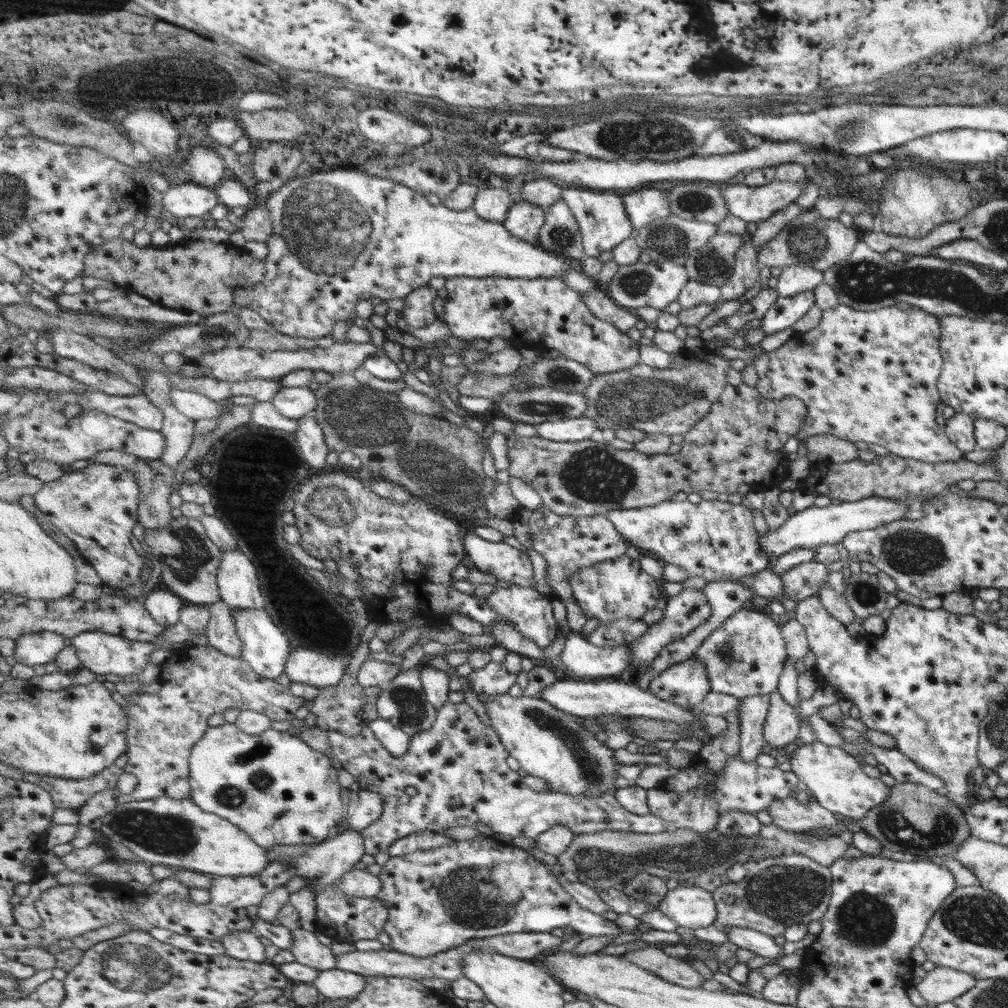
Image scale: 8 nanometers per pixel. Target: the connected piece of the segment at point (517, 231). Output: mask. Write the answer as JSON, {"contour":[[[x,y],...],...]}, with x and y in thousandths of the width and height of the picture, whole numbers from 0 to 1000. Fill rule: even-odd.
{"contour":[[[515,197],[500,222],[513,236],[532,243],[536,241],[539,225],[543,222],[543,211],[532,201]]]}

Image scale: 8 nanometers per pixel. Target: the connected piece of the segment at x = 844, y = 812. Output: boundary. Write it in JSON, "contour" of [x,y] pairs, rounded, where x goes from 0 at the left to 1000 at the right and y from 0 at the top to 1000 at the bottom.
{"contour":[[[813,736],[798,738],[782,751],[786,759],[784,765],[802,781],[801,786],[815,802],[834,812],[845,815],[855,813],[861,804],[883,790],[883,781],[871,772],[860,770],[853,761],[854,754],[831,740],[818,740]]]}

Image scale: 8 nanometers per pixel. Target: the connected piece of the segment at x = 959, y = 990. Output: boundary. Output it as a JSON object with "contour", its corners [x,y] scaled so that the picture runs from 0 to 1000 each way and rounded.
{"contour":[[[930,958],[919,965],[909,981],[920,993],[933,996],[945,994],[948,989],[963,982],[968,977],[968,973],[959,964]]]}

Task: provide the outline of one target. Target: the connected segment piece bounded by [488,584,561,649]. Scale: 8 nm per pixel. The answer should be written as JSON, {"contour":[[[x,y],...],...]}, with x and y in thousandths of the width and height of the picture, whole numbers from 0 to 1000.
{"contour":[[[514,579],[504,583],[495,583],[490,589],[486,589],[484,597],[498,611],[498,614],[510,617],[511,624],[532,636],[536,643],[544,643],[552,639],[552,635],[556,633],[557,623],[550,611],[548,593],[541,592],[532,583],[519,582]]]}

